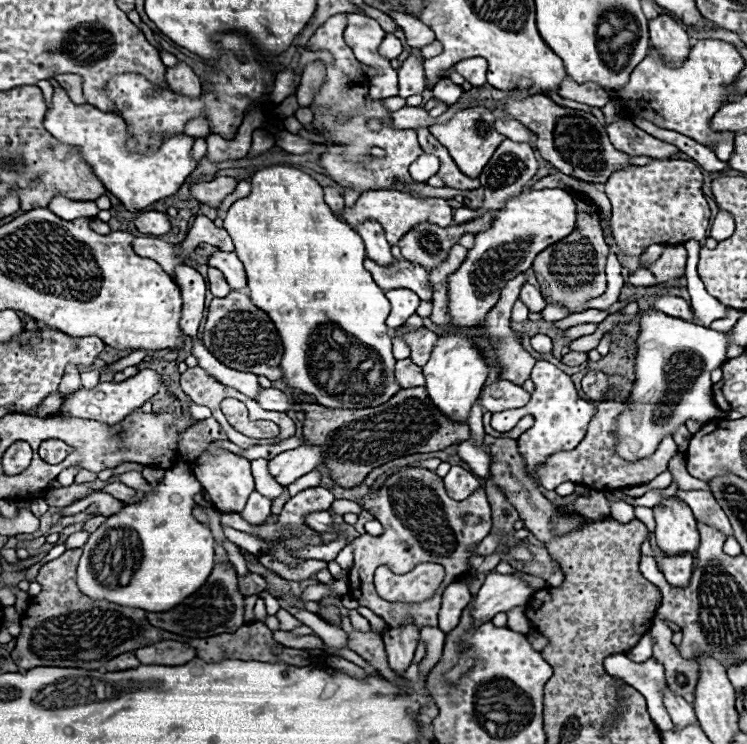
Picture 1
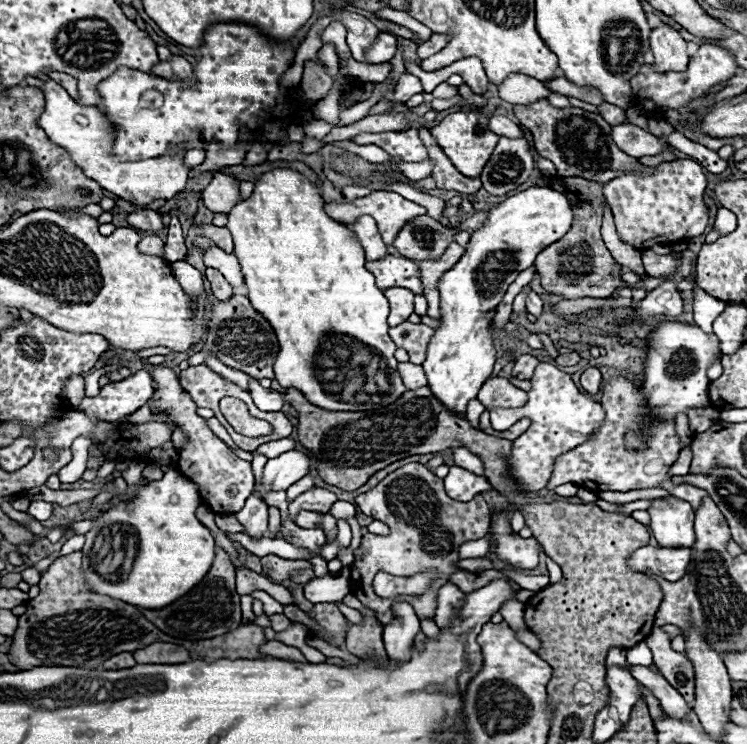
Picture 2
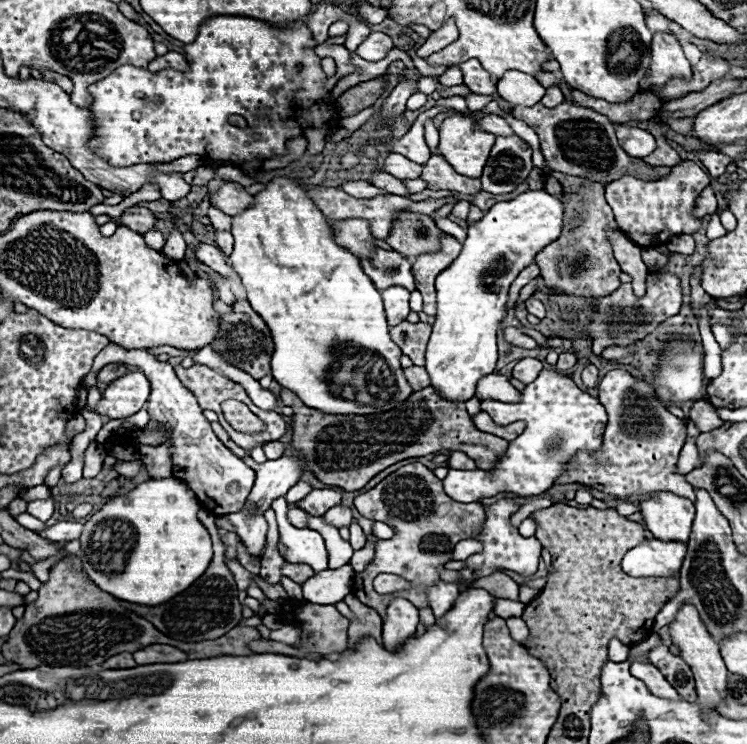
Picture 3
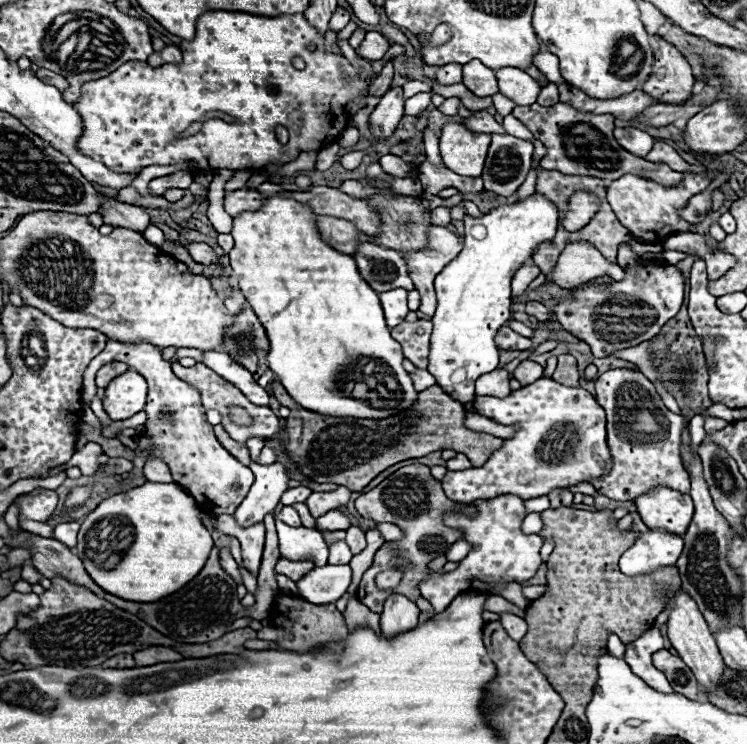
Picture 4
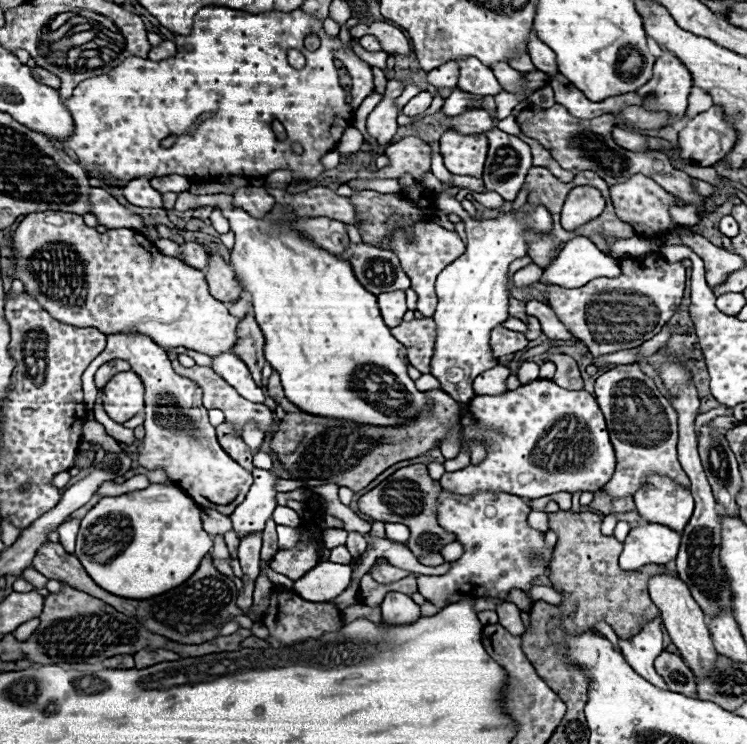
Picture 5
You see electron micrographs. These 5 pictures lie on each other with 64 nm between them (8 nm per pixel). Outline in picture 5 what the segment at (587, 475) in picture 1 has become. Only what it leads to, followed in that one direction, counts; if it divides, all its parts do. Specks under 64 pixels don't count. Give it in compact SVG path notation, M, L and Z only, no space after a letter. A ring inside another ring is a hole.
M626 364L608 370L606 382L596 388L596 400L604 412L610 442L616 450L616 472L604 484L604 492L610 498L634 496L648 474L664 474L676 484L690 488L688 476L678 462L678 414L658 392L654 382L642 374L638 364Z

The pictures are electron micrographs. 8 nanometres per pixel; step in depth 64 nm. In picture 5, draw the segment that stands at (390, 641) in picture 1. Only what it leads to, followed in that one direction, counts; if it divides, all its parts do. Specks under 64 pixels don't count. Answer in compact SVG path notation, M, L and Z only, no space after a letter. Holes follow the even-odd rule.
M400 592L386 594L380 608L382 608L384 624L390 626L404 626L406 622L416 622L416 618L420 618L420 606L414 604L410 596Z

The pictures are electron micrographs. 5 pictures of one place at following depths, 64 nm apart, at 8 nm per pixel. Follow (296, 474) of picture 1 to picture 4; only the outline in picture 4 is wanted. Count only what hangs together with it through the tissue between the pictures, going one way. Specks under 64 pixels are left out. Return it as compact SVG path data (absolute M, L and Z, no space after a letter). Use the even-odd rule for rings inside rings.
M282 462L274 464L250 464L250 470L256 476L256 482L252 484L248 496L234 512L240 526L252 526L256 522L262 522L266 514L272 514L276 504L280 502L282 494L288 490L288 468Z

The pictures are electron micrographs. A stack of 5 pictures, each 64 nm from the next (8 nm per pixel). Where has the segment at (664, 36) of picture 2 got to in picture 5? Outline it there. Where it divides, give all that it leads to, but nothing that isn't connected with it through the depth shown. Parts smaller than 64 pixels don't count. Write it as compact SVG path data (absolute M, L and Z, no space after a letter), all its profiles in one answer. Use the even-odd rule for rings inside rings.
M662 48L662 56L654 64L654 76L640 86L638 96L642 96L646 110L668 110L674 122L686 112L690 86L692 74L688 68L670 50Z

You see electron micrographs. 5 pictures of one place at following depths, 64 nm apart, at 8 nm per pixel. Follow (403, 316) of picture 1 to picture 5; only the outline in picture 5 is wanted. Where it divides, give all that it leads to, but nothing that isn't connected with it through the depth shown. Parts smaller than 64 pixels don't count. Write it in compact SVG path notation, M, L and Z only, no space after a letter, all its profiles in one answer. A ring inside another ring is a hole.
M396 290L396 292L384 292L378 294L378 304L382 310L382 318L386 322L386 326L398 326L402 322L406 308L406 294L404 290Z

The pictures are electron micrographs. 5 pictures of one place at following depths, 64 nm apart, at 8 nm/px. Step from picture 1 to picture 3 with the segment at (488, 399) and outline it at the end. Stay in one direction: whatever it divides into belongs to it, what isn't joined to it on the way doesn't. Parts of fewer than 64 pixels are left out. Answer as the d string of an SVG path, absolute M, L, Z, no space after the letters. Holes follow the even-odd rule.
M492 372L478 382L476 398L478 400L492 398L492 400L498 400L498 402L518 402L520 400L520 390L516 390L508 382L506 376L500 376L498 372Z

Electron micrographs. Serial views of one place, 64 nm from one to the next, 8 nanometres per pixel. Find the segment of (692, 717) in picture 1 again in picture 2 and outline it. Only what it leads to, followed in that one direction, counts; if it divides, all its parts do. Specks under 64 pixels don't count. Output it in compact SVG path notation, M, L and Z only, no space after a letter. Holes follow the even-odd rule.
M634 666L632 668L632 676L640 684L644 684L646 688L650 688L654 692L654 696L660 700L664 712L670 718L684 718L684 714L690 710L690 706L684 702L684 698L662 676L654 674L646 666Z

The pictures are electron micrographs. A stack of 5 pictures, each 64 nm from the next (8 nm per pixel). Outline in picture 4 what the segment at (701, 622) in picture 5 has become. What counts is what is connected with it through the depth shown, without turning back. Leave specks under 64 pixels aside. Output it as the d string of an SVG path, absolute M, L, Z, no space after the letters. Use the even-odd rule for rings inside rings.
M680 588L666 604L666 608L670 610L670 618L668 618L668 638L672 642L672 646L678 650L678 656L692 668L700 690L708 692L714 690L716 686L720 686L722 674L724 674L724 660L718 652L714 634L710 632L706 620L702 618L696 602L692 602L692 598L688 594L684 594L684 590Z

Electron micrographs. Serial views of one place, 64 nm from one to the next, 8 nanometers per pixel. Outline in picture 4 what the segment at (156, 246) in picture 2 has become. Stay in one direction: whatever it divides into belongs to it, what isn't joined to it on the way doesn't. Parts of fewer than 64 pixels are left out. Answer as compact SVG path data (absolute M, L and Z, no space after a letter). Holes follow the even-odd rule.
M148 226L148 228L144 230L144 238L146 238L152 246L158 246L158 248L162 248L162 244L164 244L164 240L162 240L162 230L156 228L156 226Z

